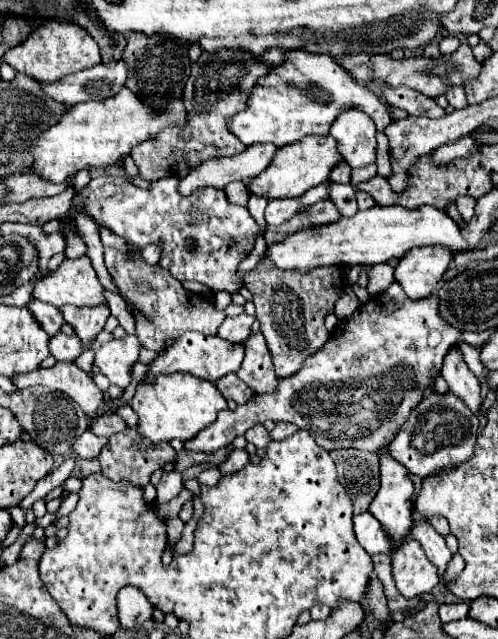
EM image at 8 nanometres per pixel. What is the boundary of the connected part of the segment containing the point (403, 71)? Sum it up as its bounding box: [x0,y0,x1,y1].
[339,44,481,98]

